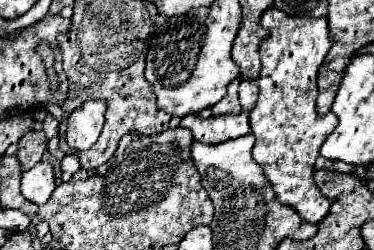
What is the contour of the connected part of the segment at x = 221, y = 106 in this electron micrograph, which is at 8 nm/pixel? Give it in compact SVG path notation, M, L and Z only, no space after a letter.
M234 79L230 85L228 85L228 95L216 103L212 107L212 115L236 115L236 113L242 113L242 107L238 103L238 85L240 85L240 79Z

